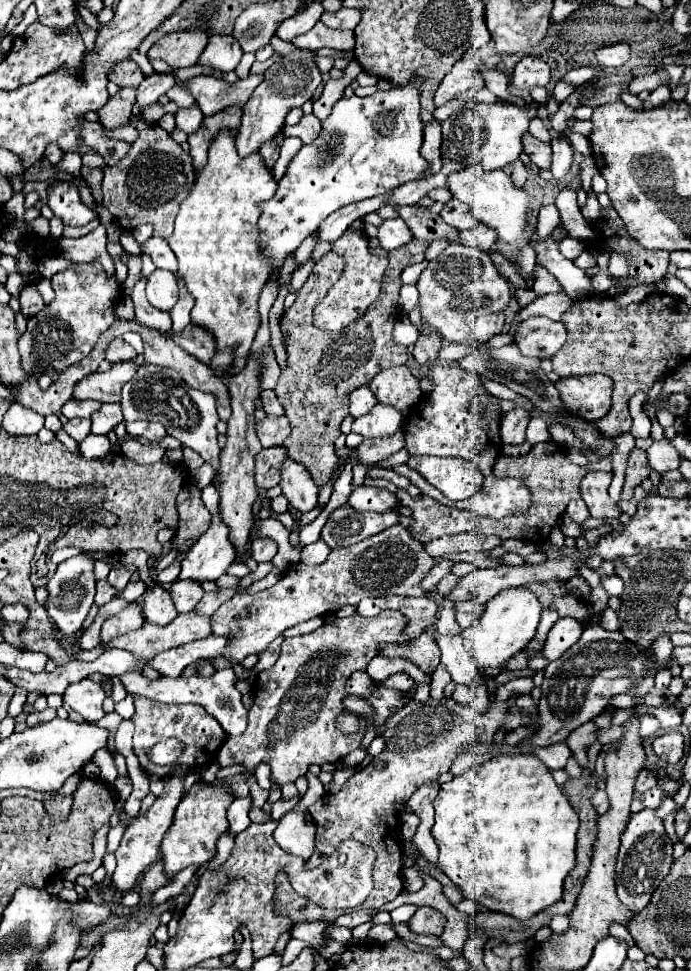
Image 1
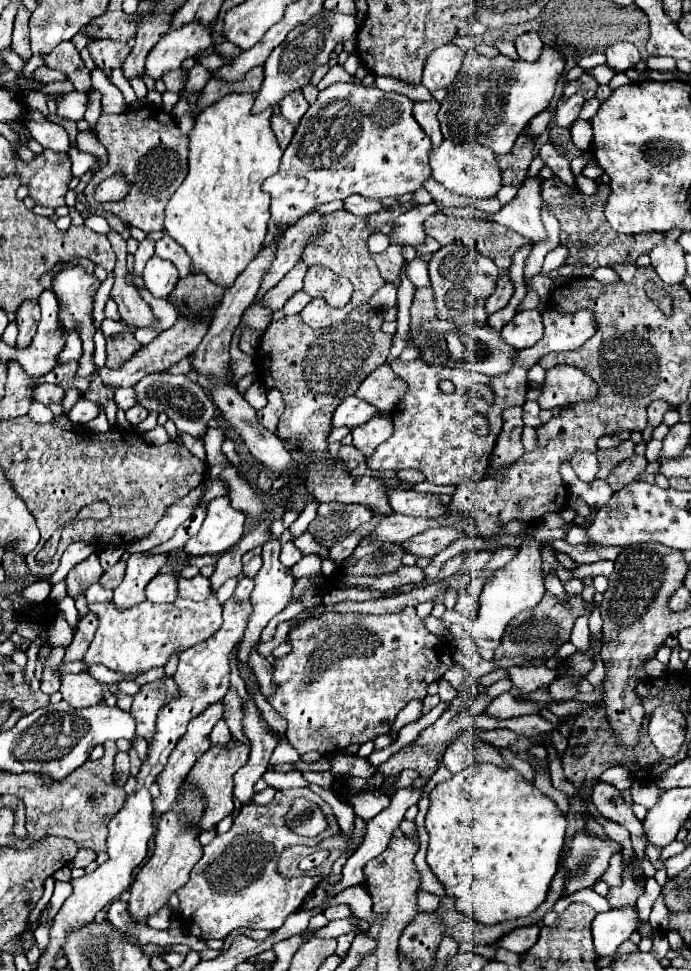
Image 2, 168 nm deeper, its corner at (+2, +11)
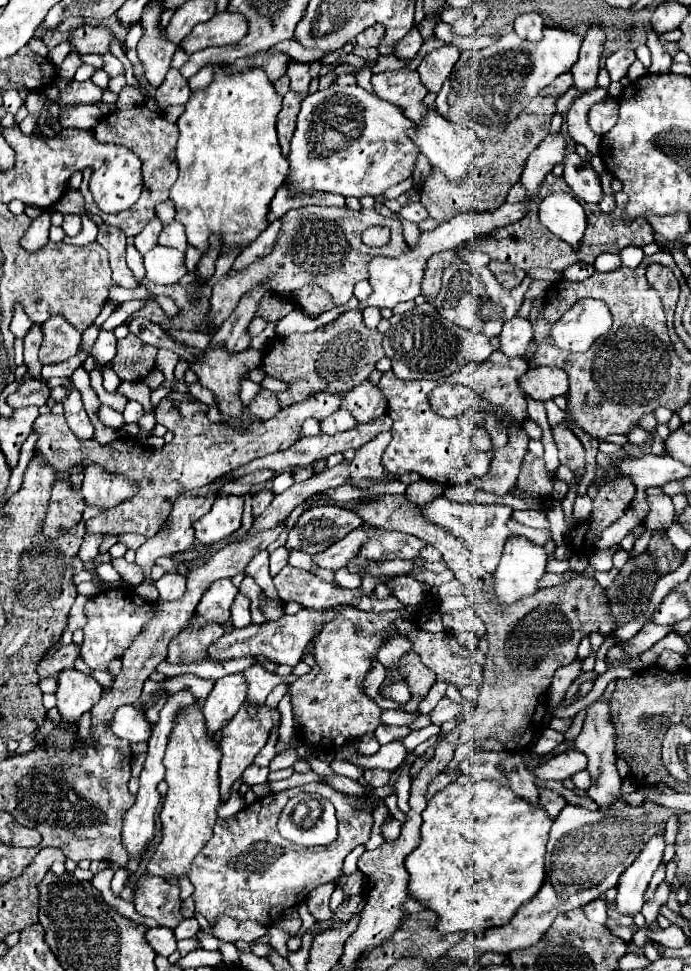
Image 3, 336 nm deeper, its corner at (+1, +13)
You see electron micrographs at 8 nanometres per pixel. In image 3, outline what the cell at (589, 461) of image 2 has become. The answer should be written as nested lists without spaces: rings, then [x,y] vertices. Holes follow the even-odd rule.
[[[557,424],[551,428],[553,440],[559,450],[561,464],[569,466],[573,472],[583,474],[585,472],[585,450],[579,442],[579,438],[567,428],[567,424]]]

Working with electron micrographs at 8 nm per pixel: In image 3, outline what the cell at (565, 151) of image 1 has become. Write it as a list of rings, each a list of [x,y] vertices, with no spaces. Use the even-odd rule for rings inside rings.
[[[591,24],[585,34],[585,40],[583,40],[579,60],[571,68],[579,94],[597,86],[595,82],[597,82],[599,62],[601,62],[601,54],[603,54],[603,44],[605,44],[605,32],[601,30],[601,26]]]

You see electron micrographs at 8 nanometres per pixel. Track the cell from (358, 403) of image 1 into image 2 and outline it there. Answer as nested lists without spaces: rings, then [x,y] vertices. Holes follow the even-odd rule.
[[[350,396],[344,398],[344,402],[338,406],[338,410],[334,410],[334,426],[358,426],[362,422],[368,422],[368,418],[372,418],[374,414],[378,414],[378,408],[372,406],[370,402],[358,398],[358,396]]]

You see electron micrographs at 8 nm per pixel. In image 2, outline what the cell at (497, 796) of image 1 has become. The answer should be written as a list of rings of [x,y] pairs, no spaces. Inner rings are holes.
[[[472,764],[470,768],[454,774],[446,784],[440,782],[430,792],[430,808],[428,808],[428,814],[426,814],[426,830],[428,830],[428,836],[430,836],[430,844],[428,844],[426,862],[432,868],[432,872],[438,876],[438,880],[446,886],[446,892],[456,898],[456,908],[470,914],[476,922],[498,924],[498,922],[506,922],[506,920],[524,918],[524,916],[532,914],[544,902],[544,898],[548,894],[550,882],[552,882],[552,878],[558,870],[558,860],[560,860],[560,852],[562,852],[562,846],[564,846],[566,826],[568,826],[568,818],[566,818],[566,814],[560,812],[556,802],[545,796],[532,782],[528,782],[522,774],[518,774],[514,768],[498,768],[496,764]]]

